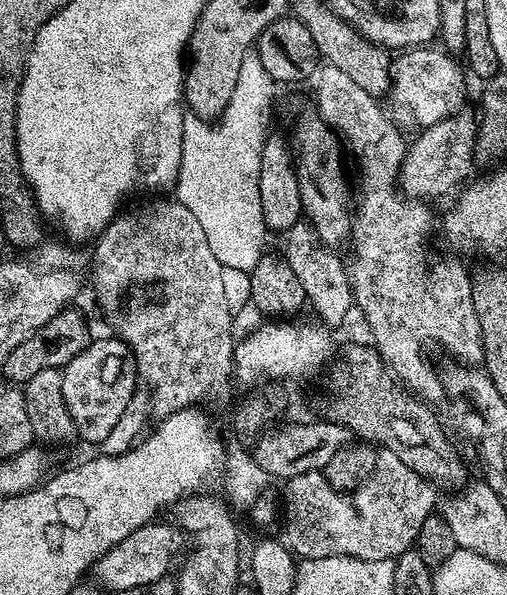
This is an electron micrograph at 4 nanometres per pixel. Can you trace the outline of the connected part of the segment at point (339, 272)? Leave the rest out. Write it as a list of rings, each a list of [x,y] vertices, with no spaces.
[[[305,219],[296,222],[293,227],[286,230],[284,240],[286,240],[286,250],[284,250],[286,262],[288,267],[292,267],[293,273],[300,278],[309,308],[314,308],[321,324],[327,327],[344,324],[350,309],[352,313],[355,308],[347,262],[343,258],[341,261],[334,254],[337,252],[318,238],[309,221]]]

